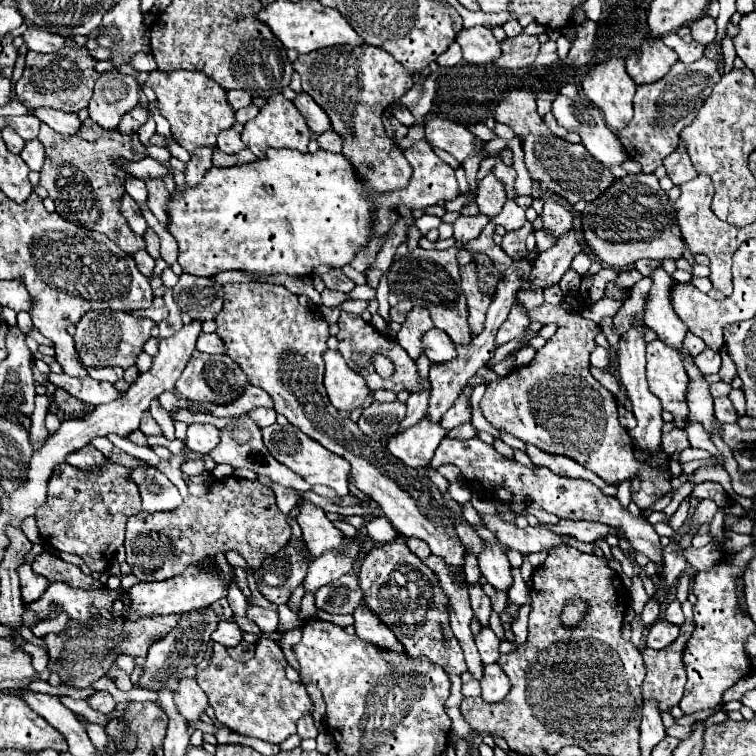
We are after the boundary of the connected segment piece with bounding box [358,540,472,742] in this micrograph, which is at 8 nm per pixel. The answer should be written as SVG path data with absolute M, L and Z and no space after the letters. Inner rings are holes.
M402 540L388 542L382 546L374 546L362 560L360 572L358 572L360 588L364 592L364 604L368 604L370 612L376 612L388 628L392 628L394 636L404 644L406 654L412 658L426 656L432 664L444 668L444 672L450 676L451 693L445 703L445 709L451 720L450 740L468 740L472 728L466 724L464 716L460 712L460 704L463 699L462 682L460 674L466 672L464 652L450 628L448 620L448 596L440 588L438 576L432 568L428 568Z

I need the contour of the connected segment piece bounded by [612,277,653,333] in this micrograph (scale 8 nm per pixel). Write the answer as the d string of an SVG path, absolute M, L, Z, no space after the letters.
M643 277L632 287L630 298L623 303L617 314L612 318L614 327L619 329L620 333L624 332L623 327L632 327L633 322L630 321L643 319L645 311L644 299L652 284L650 277Z

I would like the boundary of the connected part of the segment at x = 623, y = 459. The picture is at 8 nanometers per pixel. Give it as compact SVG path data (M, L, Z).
M514 296L514 306L522 308L530 322L554 322L558 324L558 330L536 352L528 366L516 368L508 376L488 384L480 402L484 418L494 428L506 430L526 444L534 444L544 452L562 454L576 460L610 484L632 478L634 474L640 476L642 486L632 494L632 498L638 508L648 508L670 490L670 472L660 472L652 466L642 466L636 462L634 440L618 422L618 404L614 394L590 374L590 354L596 348L594 338L602 332L602 328L584 318L576 308L552 306L544 302L538 308L526 310L518 296Z

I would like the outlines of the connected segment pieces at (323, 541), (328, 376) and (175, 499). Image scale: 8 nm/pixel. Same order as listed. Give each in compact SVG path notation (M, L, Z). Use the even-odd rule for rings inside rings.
M302 502L302 512L296 518L302 528L306 546L314 558L324 554L326 550L338 550L346 540L346 536L326 518L324 510L314 506L312 502Z
M338 350L324 352L324 362L326 362L324 386L332 406L336 410L346 412L362 408L364 400L370 396L370 388L364 384L364 378L352 368L348 368Z
M156 466L138 468L136 472L130 472L130 476L140 490L144 512L172 512L182 504L178 488Z

